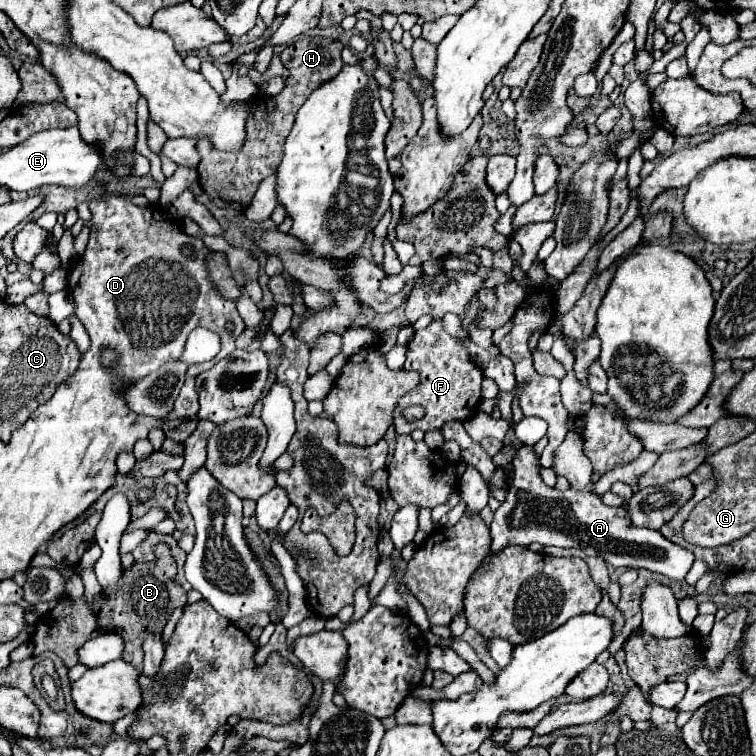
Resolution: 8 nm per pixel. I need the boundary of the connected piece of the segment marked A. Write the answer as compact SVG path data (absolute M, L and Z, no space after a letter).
M532 446L518 448L514 454L514 460L512 460L512 466L514 466L514 480L510 484L508 496L496 510L494 520L490 524L490 536L492 536L490 554L498 554L506 546L530 546L532 542L538 542L542 546L582 548L588 556L598 556L616 568L644 568L650 572L662 574L670 580L686 578L688 570L692 568L692 552L688 552L682 546L672 544L656 530L634 526L630 522L630 514L626 514L624 508L610 508L598 496L594 496L590 492L582 492L582 490L574 490L574 488L560 492L556 488L548 488L540 478L540 459Z

